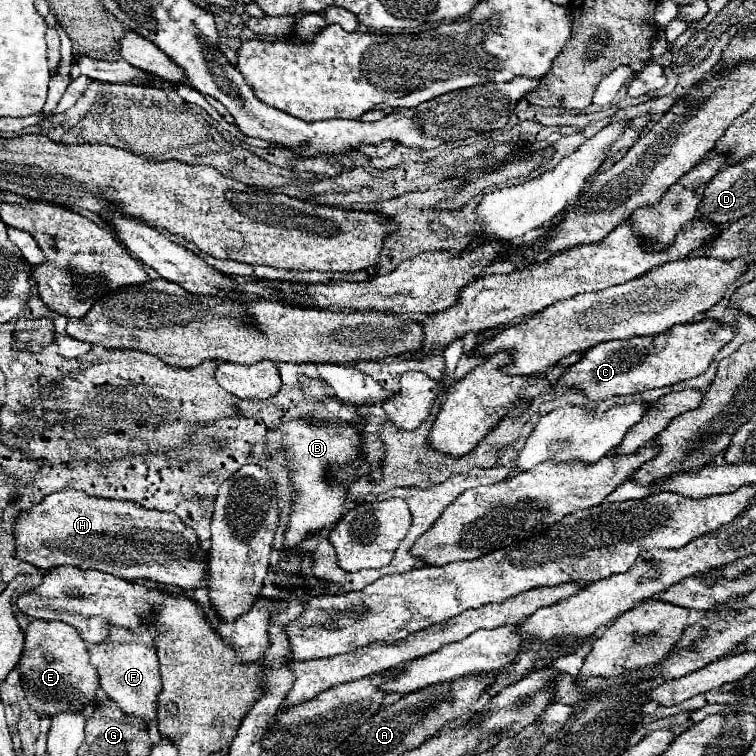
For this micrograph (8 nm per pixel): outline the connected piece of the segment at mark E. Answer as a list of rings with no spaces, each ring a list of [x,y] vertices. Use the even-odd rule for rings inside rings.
[[[35,619],[25,629],[25,651],[17,665],[21,675],[21,687],[27,695],[31,711],[39,717],[53,717],[63,711],[81,711],[85,719],[91,719],[93,711],[101,703],[101,683],[97,667],[89,661],[89,647],[81,633],[61,621]]]

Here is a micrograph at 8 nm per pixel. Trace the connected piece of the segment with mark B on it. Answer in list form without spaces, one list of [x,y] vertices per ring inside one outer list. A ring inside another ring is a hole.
[[[289,421],[277,431],[267,435],[267,455],[275,455],[279,449],[285,451],[285,465],[293,471],[291,485],[295,491],[291,515],[289,515],[289,529],[285,533],[285,545],[297,547],[301,539],[309,533],[309,527],[325,527],[337,523],[343,515],[343,501],[347,491],[343,487],[331,487],[325,481],[325,469],[331,465],[345,465],[345,463],[359,463],[359,473],[367,473],[369,465],[357,459],[357,429],[355,427],[341,427],[341,425],[313,425],[307,421]]]

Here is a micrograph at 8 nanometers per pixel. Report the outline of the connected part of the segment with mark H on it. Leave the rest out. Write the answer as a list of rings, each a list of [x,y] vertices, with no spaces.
[[[75,489],[51,493],[41,503],[33,505],[27,513],[21,513],[17,517],[15,537],[17,557],[45,571],[61,565],[79,567],[83,571],[99,569],[127,581],[143,579],[163,587],[181,587],[183,591],[193,591],[199,587],[199,583],[209,581],[209,555],[201,549],[197,533],[191,527],[187,527],[175,513],[147,509],[131,501],[93,497]]]

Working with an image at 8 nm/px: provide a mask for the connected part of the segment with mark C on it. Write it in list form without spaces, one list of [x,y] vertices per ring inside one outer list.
[[[697,321],[687,325],[671,327],[669,331],[663,331],[661,335],[649,335],[649,339],[629,339],[629,343],[601,343],[599,347],[591,347],[575,365],[571,365],[565,375],[559,377],[559,385],[575,387],[581,391],[589,401],[605,401],[615,395],[635,395],[647,389],[667,387],[681,381],[687,381],[691,377],[701,375],[709,363],[713,361],[713,355],[733,339],[733,323],[723,325],[719,321]]]

